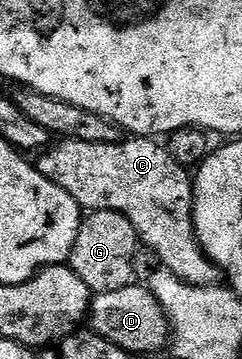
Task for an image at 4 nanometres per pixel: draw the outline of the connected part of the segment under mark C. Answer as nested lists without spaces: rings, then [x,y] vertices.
[[[133,137],[115,143],[83,143],[61,139],[38,157],[37,170],[51,183],[63,187],[82,210],[115,211],[131,219],[140,244],[155,251],[158,262],[179,279],[201,288],[222,284],[221,270],[203,251],[195,231],[194,178],[160,140]]]

